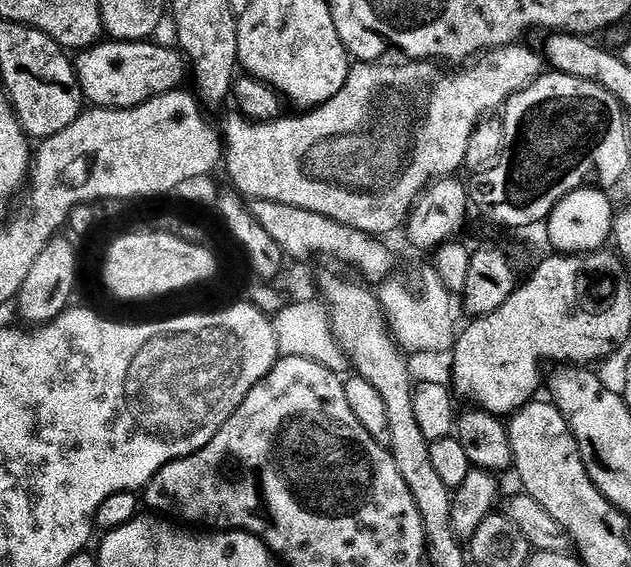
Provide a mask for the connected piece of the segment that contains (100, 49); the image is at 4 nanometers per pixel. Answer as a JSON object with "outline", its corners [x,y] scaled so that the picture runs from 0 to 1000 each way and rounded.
{"outline":[[[168,69],[146,85],[120,93],[122,143],[128,153],[130,171],[151,190],[212,190],[247,169],[266,162],[279,162],[296,141],[296,106],[279,83],[260,85],[255,78],[242,78],[236,71],[181,71]]]}

